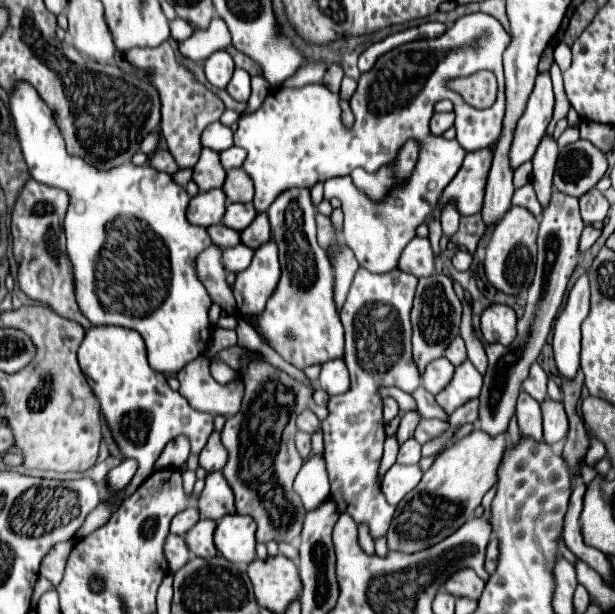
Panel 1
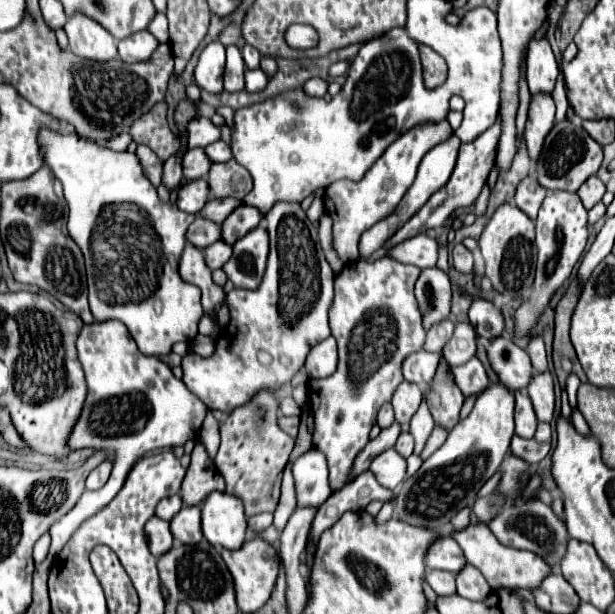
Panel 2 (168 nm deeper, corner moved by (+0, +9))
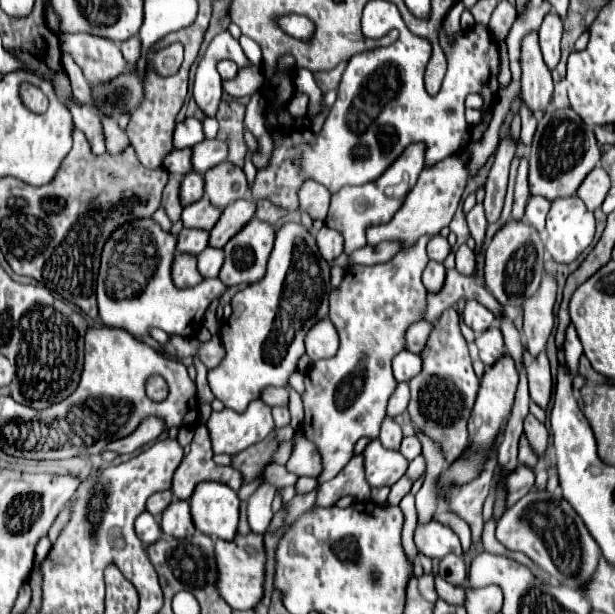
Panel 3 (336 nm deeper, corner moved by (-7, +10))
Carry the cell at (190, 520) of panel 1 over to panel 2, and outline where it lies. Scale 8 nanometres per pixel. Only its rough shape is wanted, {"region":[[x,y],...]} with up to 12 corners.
{"region":[[179,495],[157,503],[155,515],[171,521],[171,515],[183,507]]}

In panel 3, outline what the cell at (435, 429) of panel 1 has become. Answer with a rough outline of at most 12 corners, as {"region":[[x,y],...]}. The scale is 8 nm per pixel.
{"region":[[400,382],[388,402],[388,414],[406,412],[410,402],[408,382]]}

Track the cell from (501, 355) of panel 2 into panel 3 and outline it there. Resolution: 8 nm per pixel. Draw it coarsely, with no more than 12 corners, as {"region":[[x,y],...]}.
{"region":[[492,326],[476,338],[486,368],[506,356],[504,336]]}

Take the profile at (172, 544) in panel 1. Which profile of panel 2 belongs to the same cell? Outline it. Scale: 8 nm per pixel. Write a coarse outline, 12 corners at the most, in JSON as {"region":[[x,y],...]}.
{"region":[[167,521],[145,523],[149,549],[155,557],[173,545]]}

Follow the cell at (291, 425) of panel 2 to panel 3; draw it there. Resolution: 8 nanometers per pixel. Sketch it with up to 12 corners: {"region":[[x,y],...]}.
{"region":[[272,408],[278,428],[290,426],[288,408]]}

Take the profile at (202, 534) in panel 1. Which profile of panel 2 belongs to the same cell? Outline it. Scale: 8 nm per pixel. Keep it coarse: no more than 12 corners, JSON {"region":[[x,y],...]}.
{"region":[[183,507],[171,519],[173,539],[199,543],[199,507]]}

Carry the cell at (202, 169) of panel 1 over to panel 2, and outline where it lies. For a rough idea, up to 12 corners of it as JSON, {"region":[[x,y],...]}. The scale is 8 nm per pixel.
{"region":[[203,149],[183,153],[187,181],[205,177],[211,161]]}

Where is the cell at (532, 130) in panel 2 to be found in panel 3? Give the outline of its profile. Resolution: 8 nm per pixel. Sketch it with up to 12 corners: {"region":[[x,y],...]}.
{"region":[[538,34],[522,40],[522,100],[542,116],[554,82]]}

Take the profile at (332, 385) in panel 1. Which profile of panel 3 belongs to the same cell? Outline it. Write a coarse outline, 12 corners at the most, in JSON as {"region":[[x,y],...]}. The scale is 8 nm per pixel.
{"region":[[328,318],[306,334],[312,362],[338,352],[338,332]]}

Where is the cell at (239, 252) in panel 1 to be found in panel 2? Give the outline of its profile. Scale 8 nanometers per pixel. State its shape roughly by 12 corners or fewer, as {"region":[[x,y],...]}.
{"region":[[217,241],[205,247],[209,269],[221,269],[231,257],[231,245]]}

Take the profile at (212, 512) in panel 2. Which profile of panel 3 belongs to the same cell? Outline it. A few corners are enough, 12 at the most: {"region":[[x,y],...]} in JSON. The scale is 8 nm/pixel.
{"region":[[218,482],[192,498],[194,526],[210,538],[238,534],[240,498]]}

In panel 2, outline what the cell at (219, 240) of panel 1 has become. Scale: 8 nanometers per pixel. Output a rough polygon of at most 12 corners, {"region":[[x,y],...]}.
{"region":[[195,219],[187,243],[205,249],[219,241],[219,225]]}

